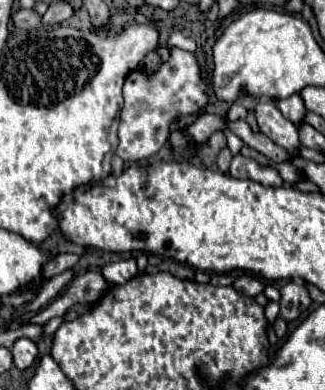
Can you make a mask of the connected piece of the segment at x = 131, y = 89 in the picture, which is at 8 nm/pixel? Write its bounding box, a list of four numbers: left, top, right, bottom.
[116,47,208,161]

